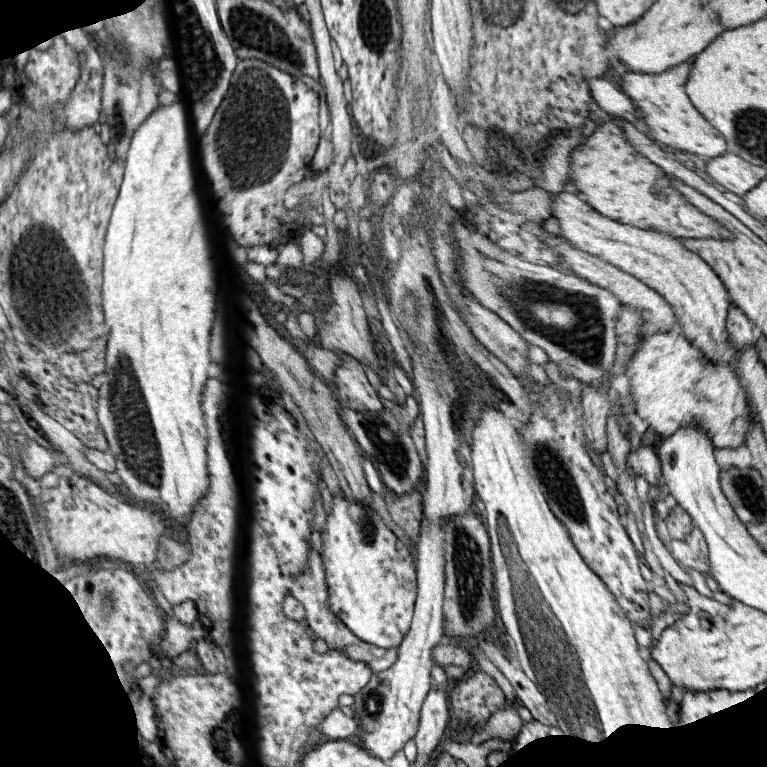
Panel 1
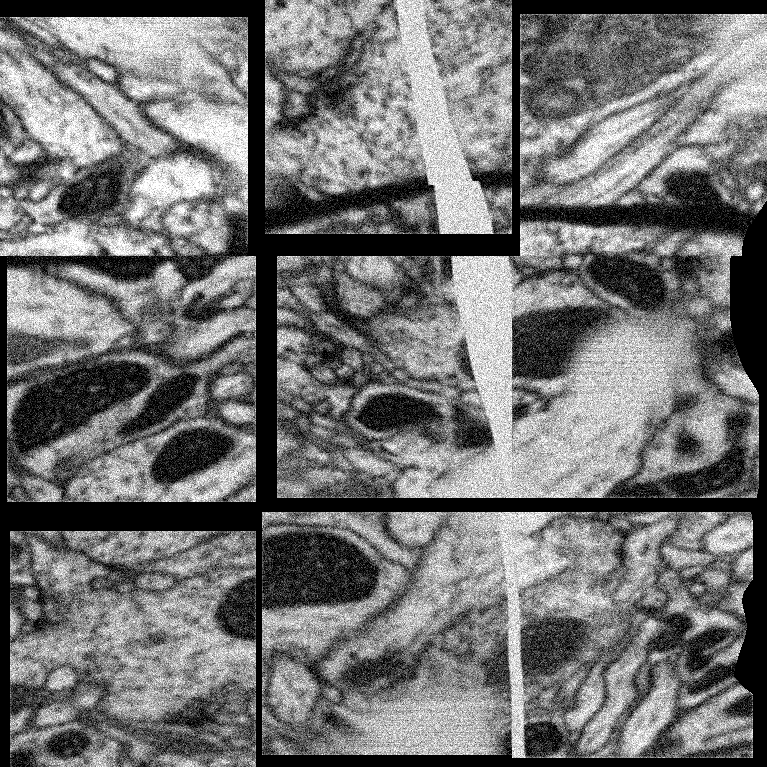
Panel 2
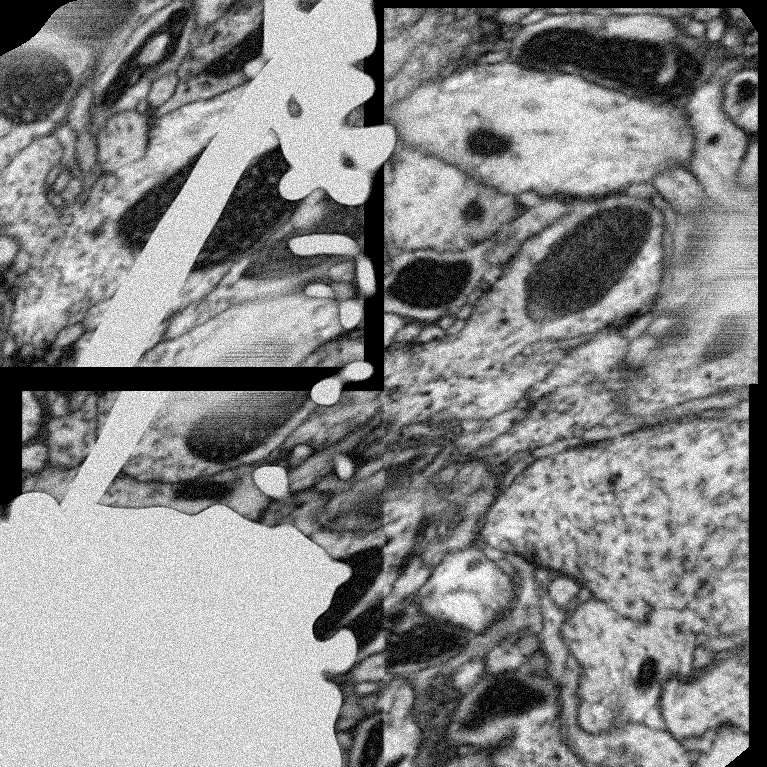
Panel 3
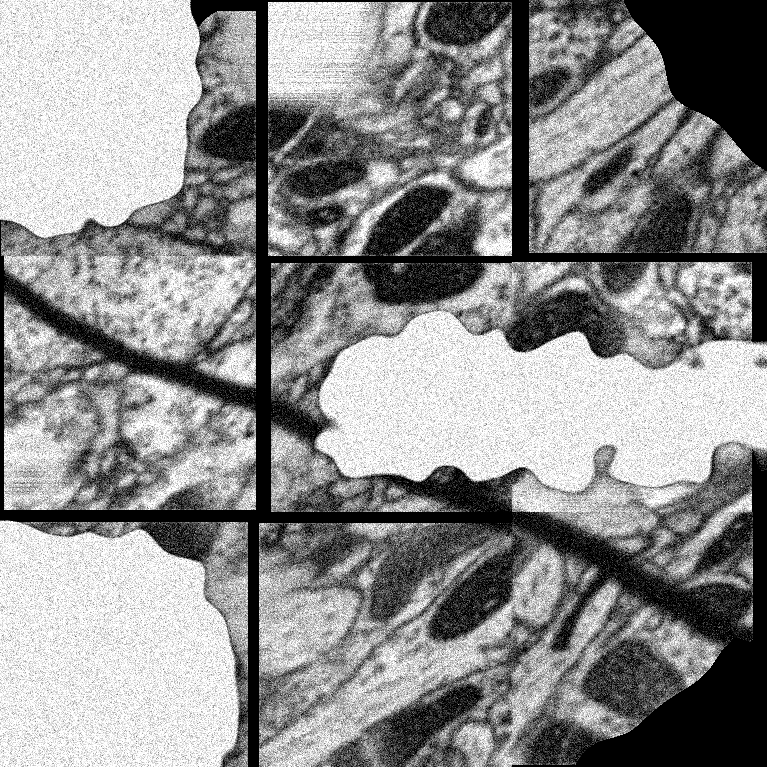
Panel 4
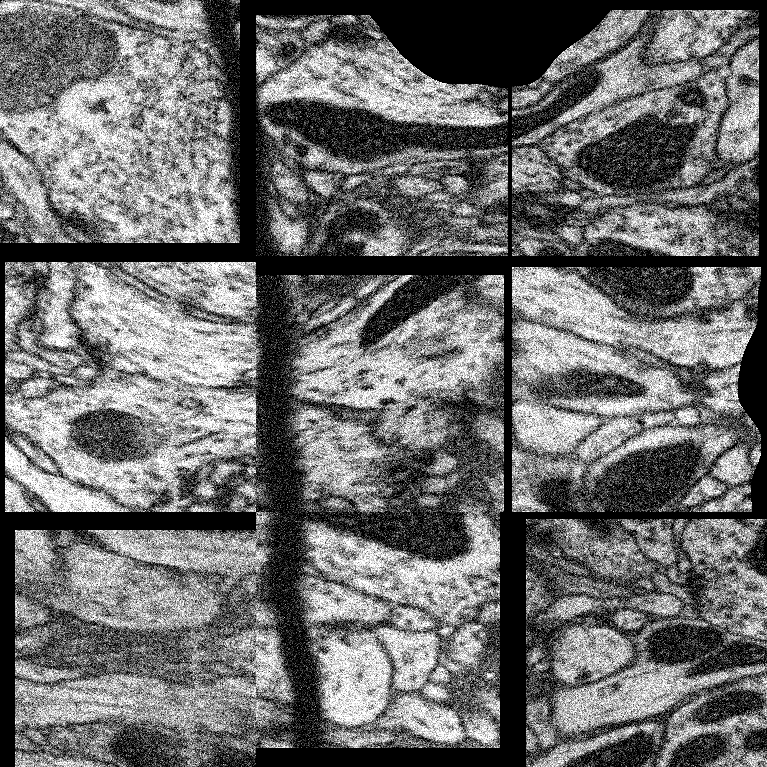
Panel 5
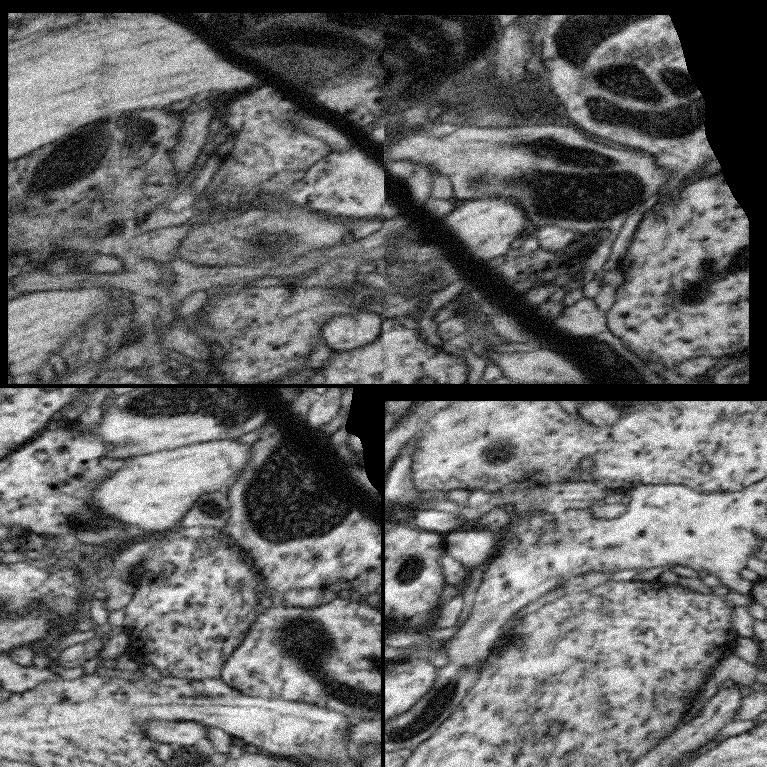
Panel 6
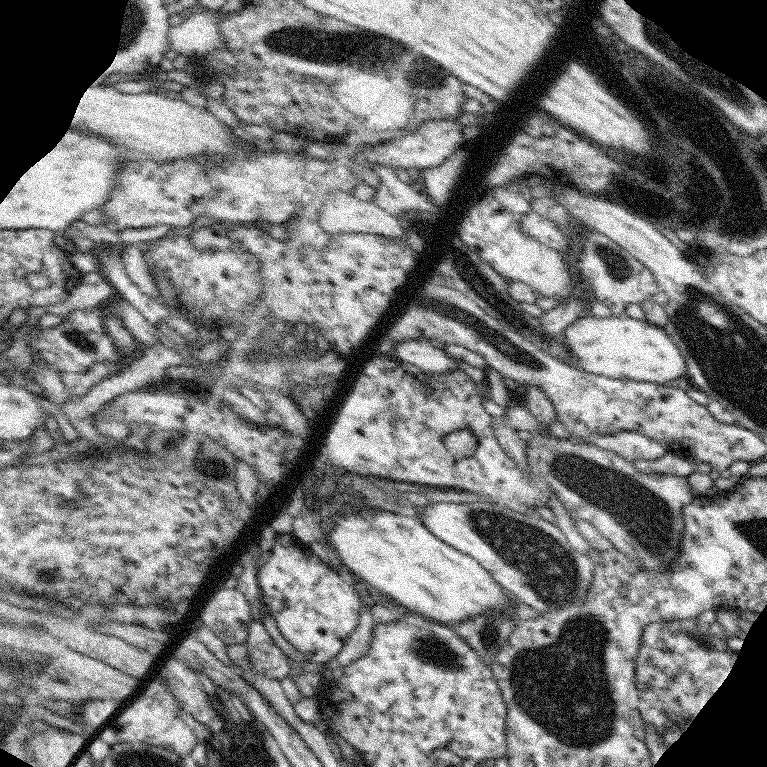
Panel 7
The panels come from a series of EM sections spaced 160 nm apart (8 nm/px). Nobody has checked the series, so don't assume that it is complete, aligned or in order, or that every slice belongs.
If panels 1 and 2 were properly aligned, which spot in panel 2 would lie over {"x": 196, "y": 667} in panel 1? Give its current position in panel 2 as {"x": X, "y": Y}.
{"x": 138, "y": 754}

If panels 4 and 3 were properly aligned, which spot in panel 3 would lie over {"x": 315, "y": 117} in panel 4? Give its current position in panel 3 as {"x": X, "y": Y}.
{"x": 458, "y": 705}

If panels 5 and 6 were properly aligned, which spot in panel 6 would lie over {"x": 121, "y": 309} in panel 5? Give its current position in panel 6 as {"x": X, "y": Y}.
{"x": 532, "y": 570}

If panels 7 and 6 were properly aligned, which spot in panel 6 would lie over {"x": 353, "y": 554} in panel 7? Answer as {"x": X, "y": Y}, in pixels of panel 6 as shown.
{"x": 46, "y": 532}

